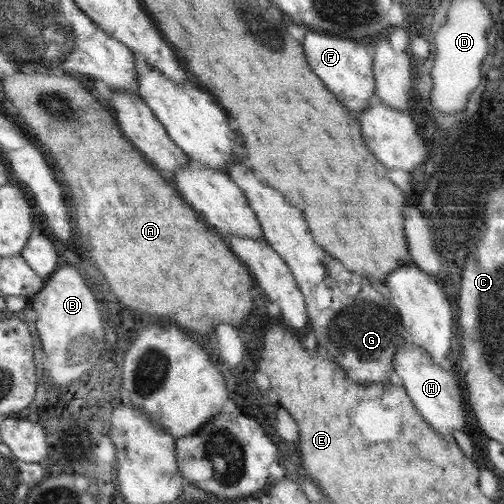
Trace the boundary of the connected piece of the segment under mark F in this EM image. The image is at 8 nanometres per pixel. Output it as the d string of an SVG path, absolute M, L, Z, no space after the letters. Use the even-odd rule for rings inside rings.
M307 29L301 47L313 74L317 74L317 78L329 88L329 92L333 92L339 104L343 104L347 110L353 110L357 115L369 106L371 96L375 95L375 77L371 71L371 54L365 43L343 40L328 33Z

